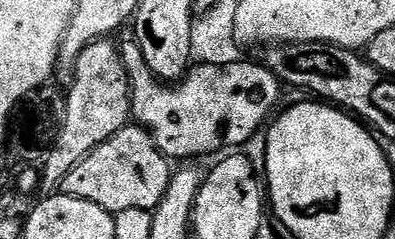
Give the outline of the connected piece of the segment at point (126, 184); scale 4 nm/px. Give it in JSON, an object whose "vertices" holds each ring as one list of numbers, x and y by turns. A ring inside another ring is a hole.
{"vertices":[[126,125,105,143,99,144,61,182,60,190,76,199,86,199,104,211,116,213,123,209,153,212,163,200,171,176,170,160,157,148,153,136,140,125]]}

